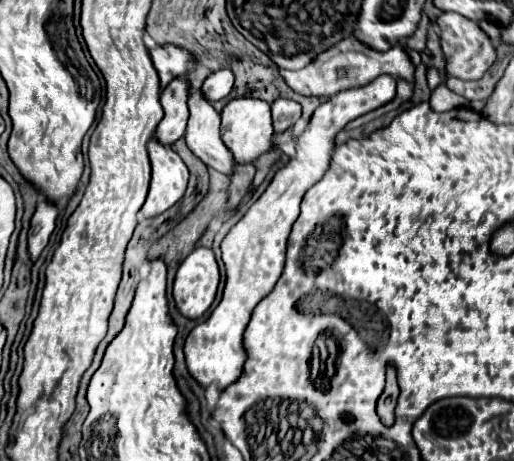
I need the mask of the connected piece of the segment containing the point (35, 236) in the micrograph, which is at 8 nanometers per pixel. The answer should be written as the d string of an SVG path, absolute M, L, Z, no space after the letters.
M39 202L37 210L31 218L31 228L29 228L29 258L35 262L43 248L49 242L51 232L55 230L55 218L57 218L57 208L49 202Z

